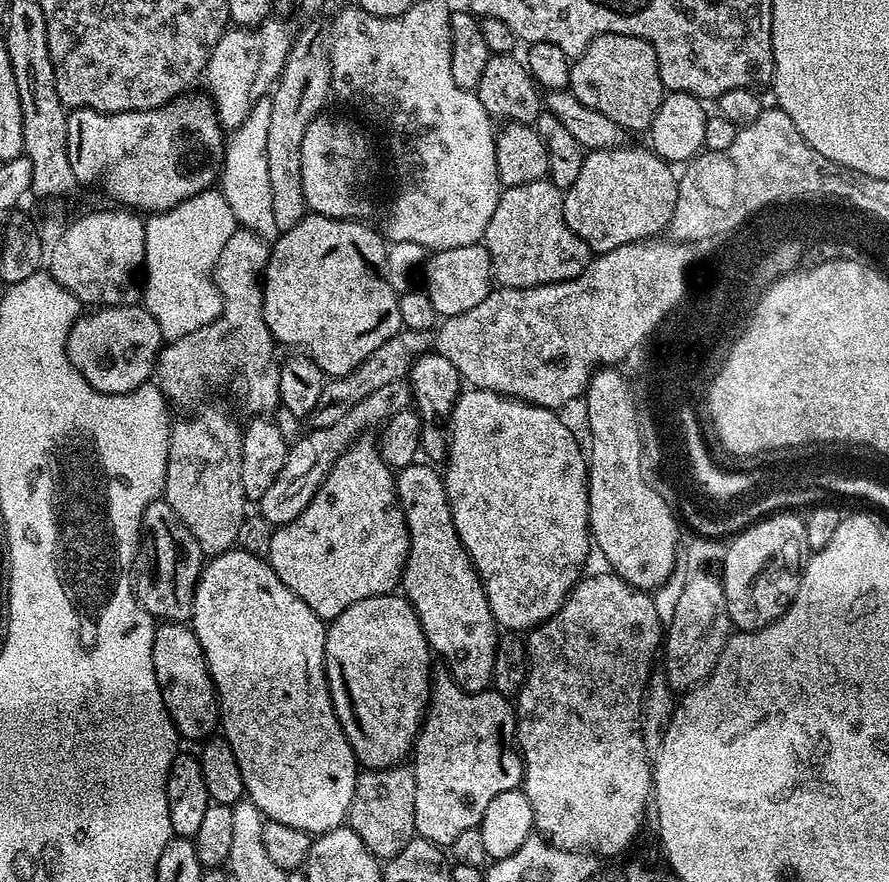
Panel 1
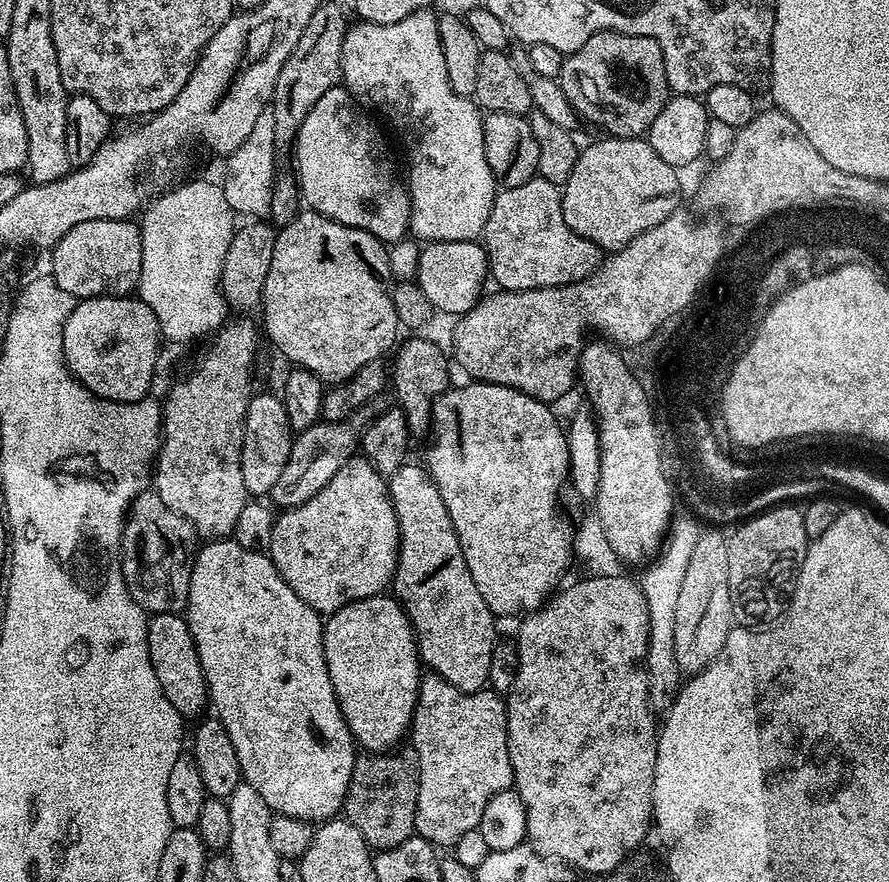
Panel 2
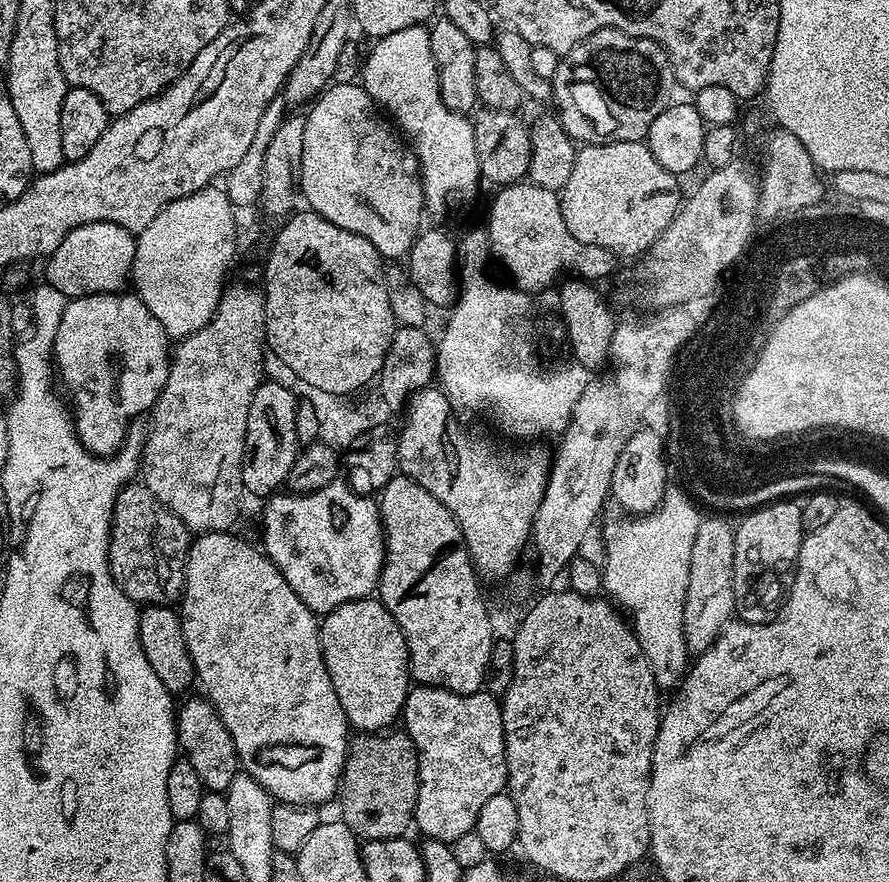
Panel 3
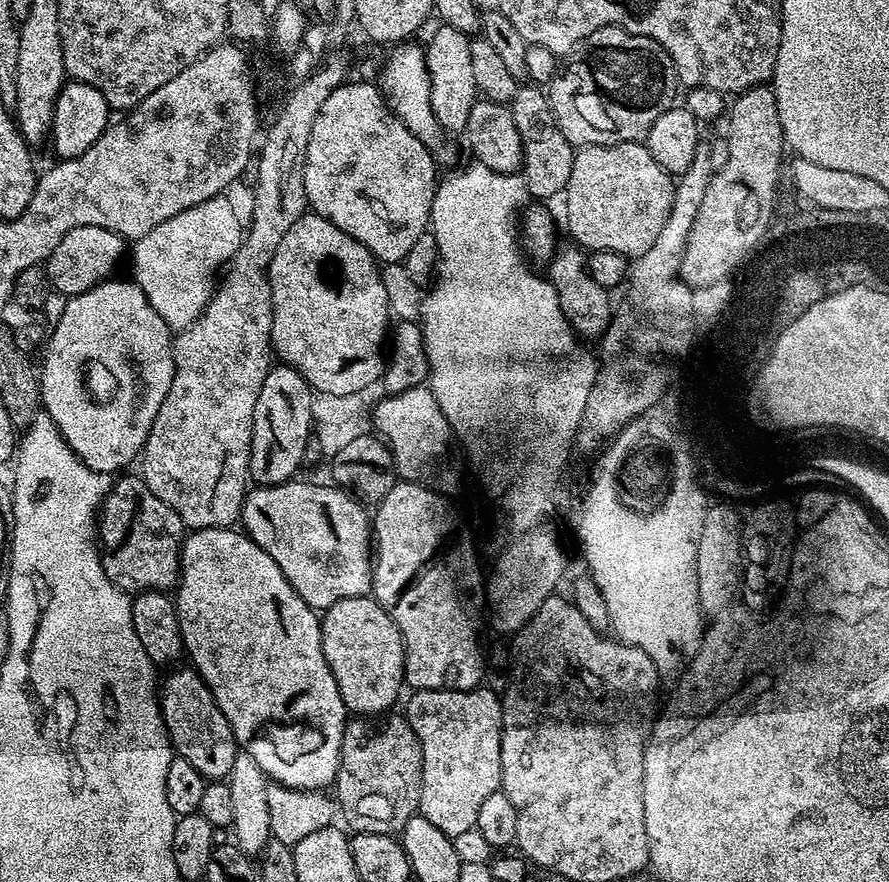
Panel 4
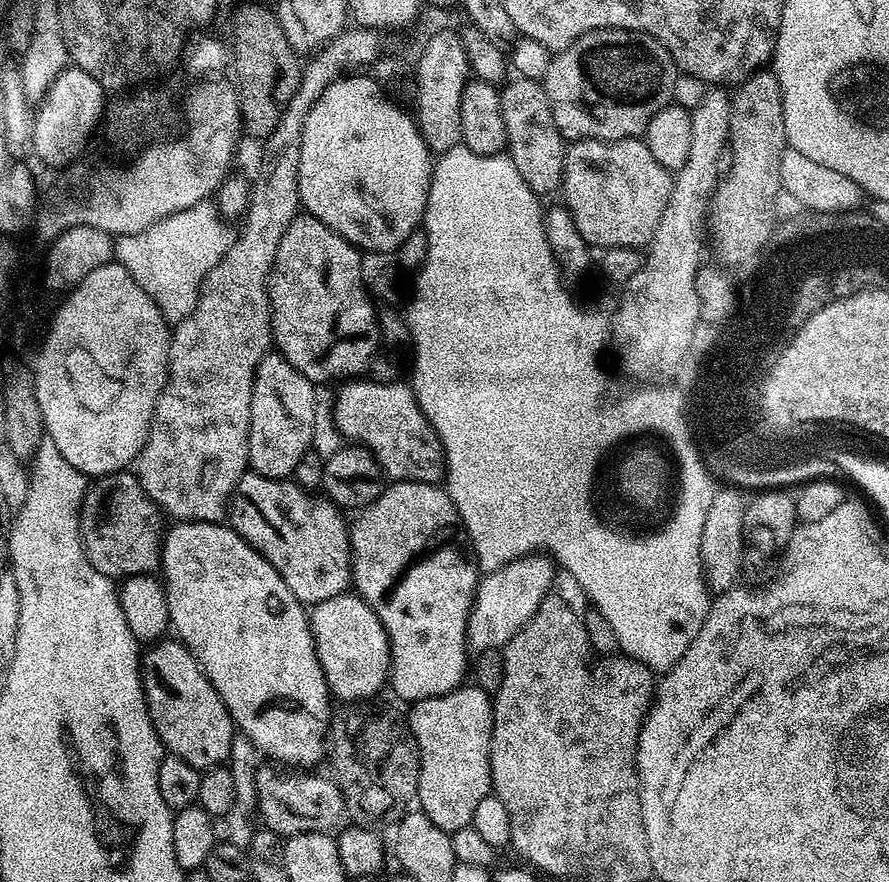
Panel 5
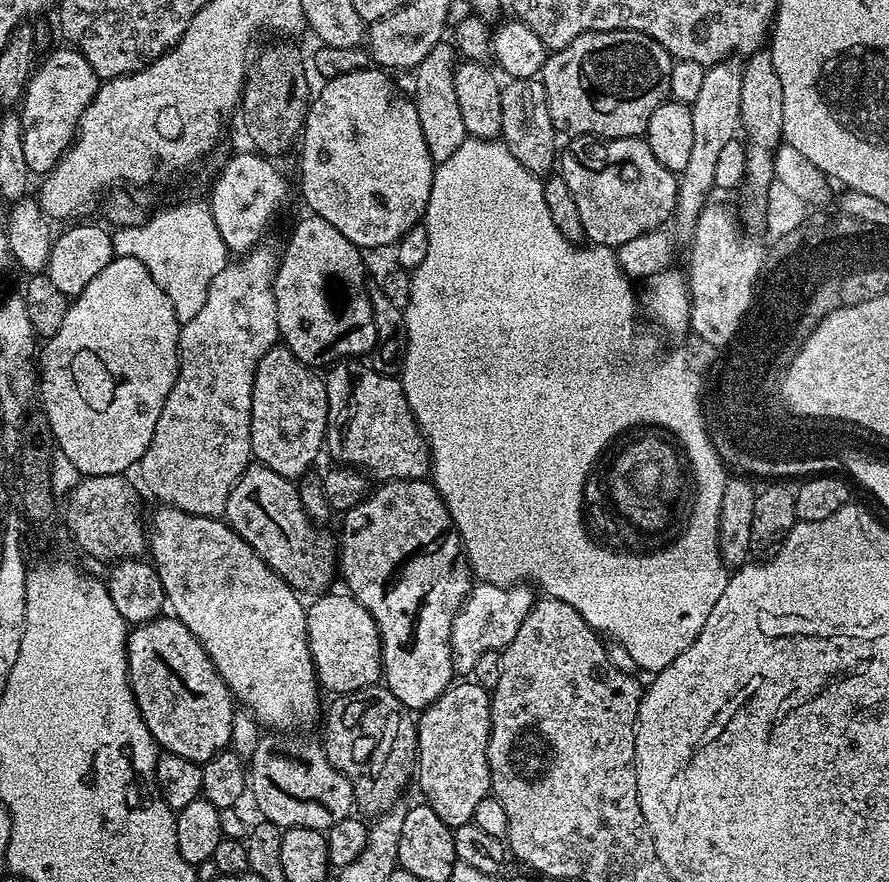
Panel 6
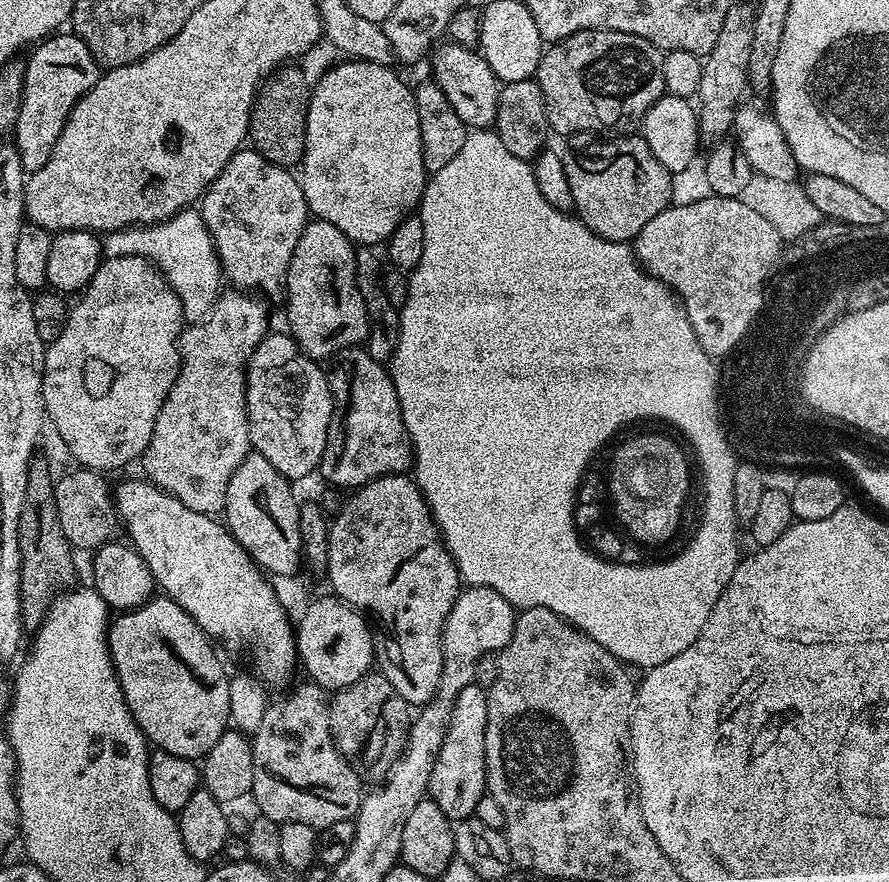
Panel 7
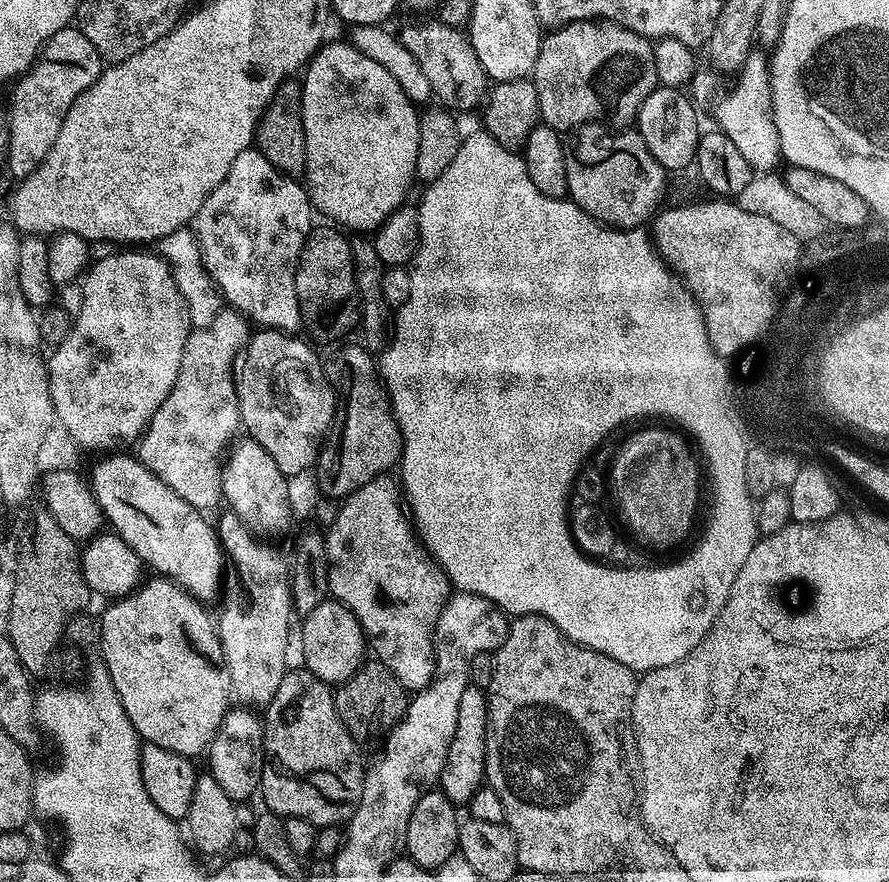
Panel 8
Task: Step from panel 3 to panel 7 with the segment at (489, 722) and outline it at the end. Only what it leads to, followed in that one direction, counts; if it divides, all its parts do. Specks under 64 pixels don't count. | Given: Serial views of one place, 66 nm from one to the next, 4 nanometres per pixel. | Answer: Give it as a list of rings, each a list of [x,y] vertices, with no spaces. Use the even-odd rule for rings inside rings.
[[[475,682],[458,694],[444,729],[444,741],[432,761],[428,779],[428,796],[450,821],[466,820],[475,813],[478,802],[486,795],[488,775],[484,761],[488,693]]]

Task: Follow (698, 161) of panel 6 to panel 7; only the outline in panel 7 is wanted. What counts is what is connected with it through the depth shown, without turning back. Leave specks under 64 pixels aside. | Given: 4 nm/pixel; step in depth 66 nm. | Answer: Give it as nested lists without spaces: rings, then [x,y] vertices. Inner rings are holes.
[[[738,2],[724,19],[718,42],[714,50],[703,57],[702,82],[698,93],[698,119],[700,139],[704,142],[719,142],[733,131],[736,122],[736,109],[745,99],[744,91],[749,91],[748,67],[750,66],[750,42],[752,41],[753,5]]]

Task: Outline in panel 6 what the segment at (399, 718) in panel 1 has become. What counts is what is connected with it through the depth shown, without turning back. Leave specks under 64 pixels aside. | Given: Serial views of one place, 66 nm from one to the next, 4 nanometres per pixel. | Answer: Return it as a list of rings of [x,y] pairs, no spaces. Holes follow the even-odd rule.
[[[320,594],[311,605],[307,605],[308,645],[312,661],[316,667],[316,678],[321,689],[329,688],[332,694],[353,692],[365,688],[368,684],[375,684],[382,676],[382,661],[380,659],[380,631],[374,618],[350,594],[332,596],[333,594]]]

